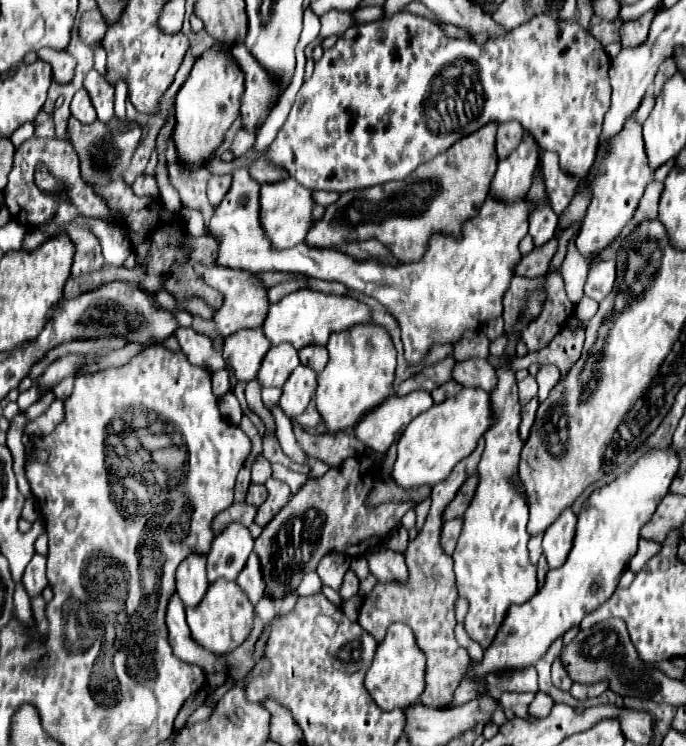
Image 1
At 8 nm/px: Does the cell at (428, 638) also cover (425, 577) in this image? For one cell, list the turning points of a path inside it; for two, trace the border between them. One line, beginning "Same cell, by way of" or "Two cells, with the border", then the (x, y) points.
Same cell, by way of (422, 608)

